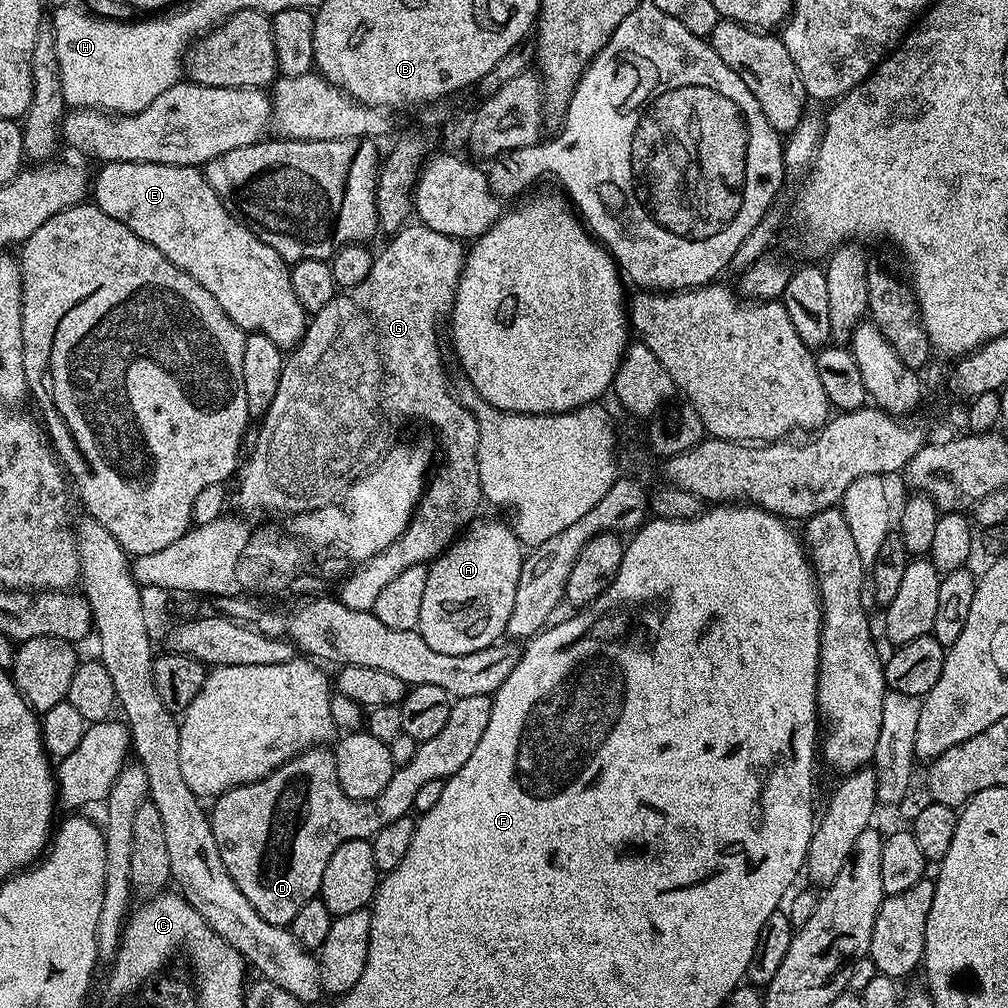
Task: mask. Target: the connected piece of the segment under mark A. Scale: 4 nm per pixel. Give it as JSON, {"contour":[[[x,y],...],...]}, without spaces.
{"contour":[[[473,521],[428,568],[416,630],[440,654],[470,654],[489,648],[507,631],[524,550],[507,523]]]}

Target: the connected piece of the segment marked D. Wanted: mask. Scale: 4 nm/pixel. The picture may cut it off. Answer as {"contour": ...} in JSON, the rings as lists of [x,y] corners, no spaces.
{"contour":[[[475,696],[456,700],[450,710],[450,718],[446,718],[446,726],[434,734],[434,738],[421,740],[416,745],[414,758],[410,762],[399,765],[393,771],[390,782],[372,800],[351,800],[342,790],[336,773],[336,758],[327,747],[317,746],[307,752],[299,752],[293,760],[287,760],[281,768],[276,768],[269,776],[263,776],[254,784],[239,784],[229,792],[222,792],[215,797],[213,808],[210,808],[210,819],[214,830],[214,842],[218,842],[218,854],[222,854],[222,862],[234,878],[238,890],[246,894],[246,902],[258,910],[258,914],[266,922],[281,926],[291,925],[294,914],[306,906],[306,902],[317,899],[320,894],[322,874],[326,874],[326,862],[338,846],[347,840],[371,840],[382,830],[382,826],[390,826],[390,822],[398,822],[398,818],[409,815],[413,811],[414,794],[426,782],[447,780],[462,766],[466,766],[466,758],[474,754],[478,742],[482,742],[482,734],[486,734],[486,722],[490,722],[492,696]]]}

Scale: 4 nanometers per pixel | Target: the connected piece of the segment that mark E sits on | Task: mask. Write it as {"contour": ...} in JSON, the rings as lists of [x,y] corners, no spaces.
{"contour":[[[109,160],[101,163],[99,168],[100,173],[98,173],[97,176],[95,173],[94,179],[90,184],[90,196],[96,206],[100,207],[110,218],[117,219],[118,222],[124,223],[130,230],[134,230],[134,234],[138,234],[138,238],[150,242],[150,246],[157,248],[170,263],[174,266],[178,266],[186,274],[190,274],[190,278],[194,278],[194,282],[198,282],[203,288],[210,290],[210,294],[214,294],[218,306],[222,306],[224,313],[227,314],[237,326],[243,328],[245,333],[261,332],[262,334],[266,334],[266,338],[270,338],[270,342],[274,342],[282,350],[295,349],[300,339],[304,337],[306,313],[303,306],[298,302],[298,298],[294,298],[294,288],[290,286],[289,265],[274,251],[274,249],[270,246],[266,246],[266,242],[262,242],[258,239],[244,223],[237,220],[232,213],[226,210],[226,206],[218,198],[218,194],[214,194],[210,182],[204,177],[203,171],[201,171],[199,167],[191,168],[190,166],[178,166],[177,164],[114,162],[113,160]]]}

